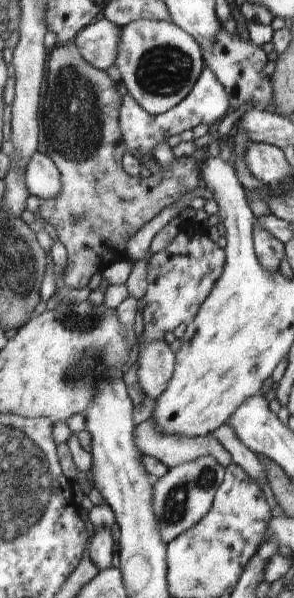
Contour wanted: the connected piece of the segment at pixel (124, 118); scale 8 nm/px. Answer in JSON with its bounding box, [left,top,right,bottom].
[120,69,238,158]

